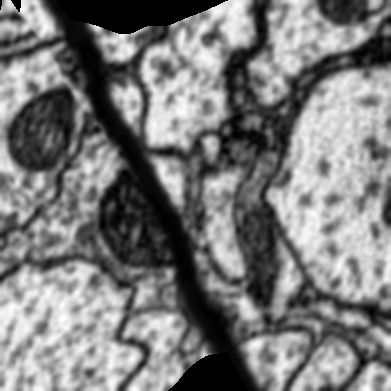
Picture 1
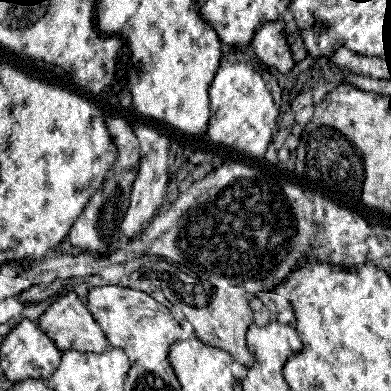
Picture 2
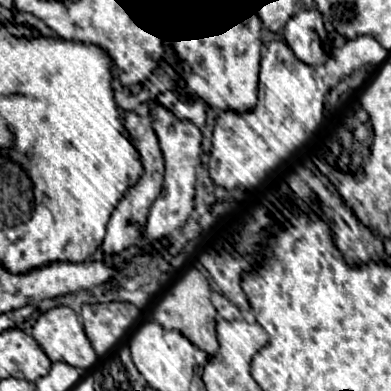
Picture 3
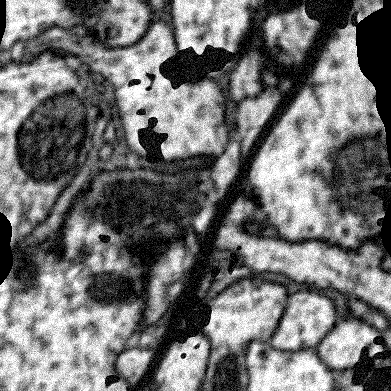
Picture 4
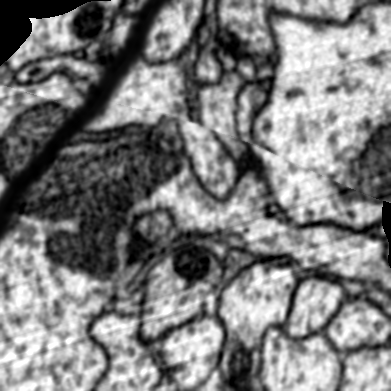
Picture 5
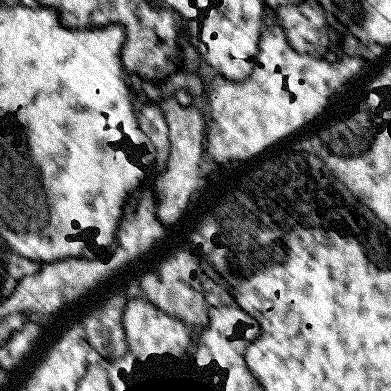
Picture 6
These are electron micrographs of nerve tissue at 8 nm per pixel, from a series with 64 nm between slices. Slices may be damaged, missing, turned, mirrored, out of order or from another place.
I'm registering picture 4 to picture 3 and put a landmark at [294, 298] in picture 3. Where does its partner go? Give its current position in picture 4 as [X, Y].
[88, 326]

